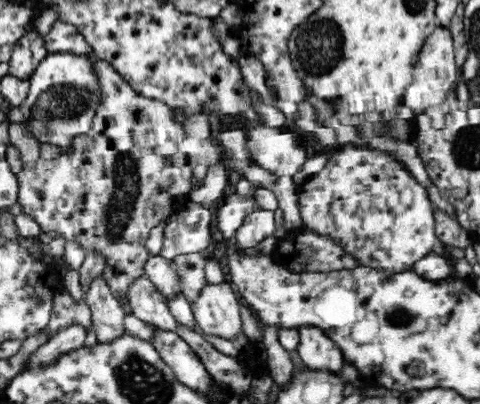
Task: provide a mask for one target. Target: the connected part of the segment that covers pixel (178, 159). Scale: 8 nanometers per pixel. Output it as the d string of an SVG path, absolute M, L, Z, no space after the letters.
M56 21L49 34L45 36L44 40L49 54L70 53L74 56L86 57L86 59L91 62L93 73L95 74L99 88L99 105L97 111L94 113L91 127L85 132L86 136L91 138L91 143L88 139L85 140L79 137L71 138L64 142L64 150L70 154L70 158L72 158L74 166L52 166L52 164L48 164L48 160L38 157L36 160L26 162L26 164L24 164L24 168L22 167L22 170L16 173L16 178L18 181L17 203L21 212L24 212L24 214L28 214L28 216L34 218L34 220L38 223L41 232L56 232L64 240L72 240L76 242L76 244L78 244L78 246L80 246L80 248L82 248L85 253L90 252L91 250L91 252L97 252L100 256L102 256L102 258L105 260L105 265L101 272L101 278L103 278L106 286L110 289L111 295L116 300L121 302L121 304L126 304L126 302L129 302L128 292L130 292L130 286L132 286L132 284L134 284L134 282L136 282L140 276L145 274L144 266L146 262L148 262L150 254L144 244L146 244L146 240L148 236L150 236L152 228L156 228L156 226L166 223L170 216L180 210L181 201L188 201L187 196L193 188L190 180L194 178L194 168L196 168L196 166L200 166L200 164L202 164L202 166L214 166L214 164L222 164L227 173L234 172L234 174L238 174L238 176L244 178L244 180L247 180L252 185L270 190L277 198L277 207L283 212L283 225L285 228L290 230L304 225L298 204L299 186L296 186L294 183L292 183L292 176L278 176L268 172L266 169L260 168L258 165L255 165L248 159L232 158L228 156L223 146L212 144L210 138L188 138L188 135L186 135L186 126L190 123L176 121L173 117L173 109L171 109L167 104L164 104L162 101L139 96L137 92L134 92L134 89L130 86L130 84L128 84L126 80L124 80L122 76L116 72L116 69L114 69L114 67L112 67L108 61L97 57L97 54L94 53L94 50L90 47L90 44L86 43L86 39L77 31L75 26L70 26L70 24L64 24L63 22Z

